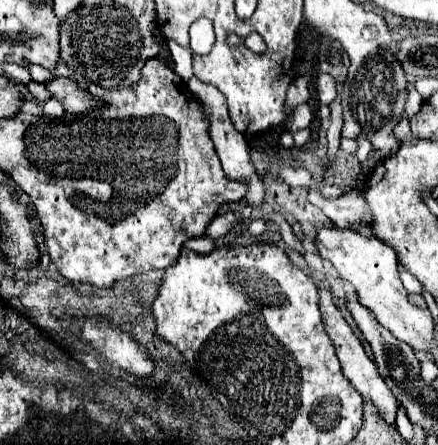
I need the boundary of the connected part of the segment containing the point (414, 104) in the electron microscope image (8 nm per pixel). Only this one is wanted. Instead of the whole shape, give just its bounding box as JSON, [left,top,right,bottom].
[406,83,422,115]

